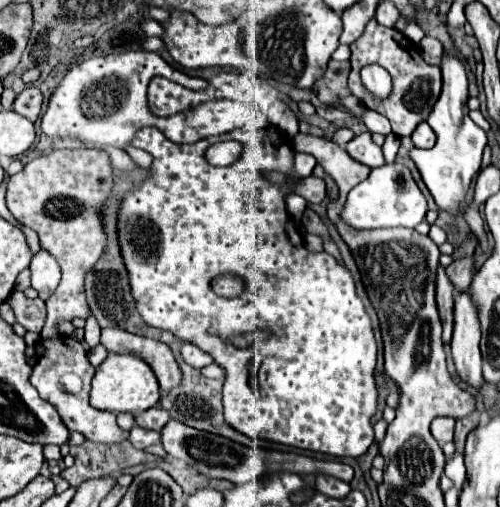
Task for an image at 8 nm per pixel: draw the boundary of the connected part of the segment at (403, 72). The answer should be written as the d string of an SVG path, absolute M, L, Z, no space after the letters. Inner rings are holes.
M371 19L367 23L367 29L363 31L363 35L355 43L351 43L349 47L351 47L351 59L349 59L349 63L351 63L351 73L349 73L349 89L351 89L351 93L367 109L373 109L373 111L385 115L389 119L395 135L409 137L415 131L415 127L429 117L435 101L439 99L439 93L441 93L441 69L437 65L425 63L421 53L419 53L419 47L411 39L407 39L401 31L383 27L383 25L377 23L377 19ZM369 63L381 65L391 75L393 91L383 101L377 99L375 95L371 95L361 83L359 71L361 71L363 65L369 65Z

